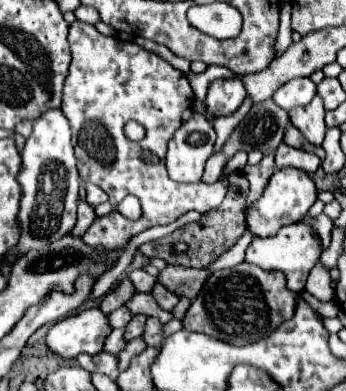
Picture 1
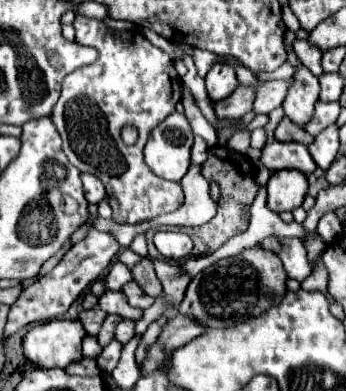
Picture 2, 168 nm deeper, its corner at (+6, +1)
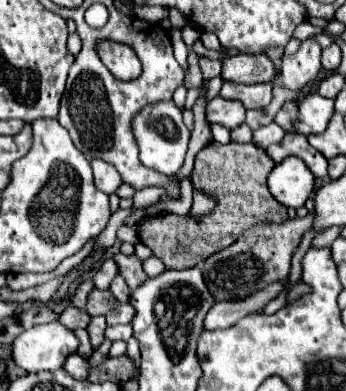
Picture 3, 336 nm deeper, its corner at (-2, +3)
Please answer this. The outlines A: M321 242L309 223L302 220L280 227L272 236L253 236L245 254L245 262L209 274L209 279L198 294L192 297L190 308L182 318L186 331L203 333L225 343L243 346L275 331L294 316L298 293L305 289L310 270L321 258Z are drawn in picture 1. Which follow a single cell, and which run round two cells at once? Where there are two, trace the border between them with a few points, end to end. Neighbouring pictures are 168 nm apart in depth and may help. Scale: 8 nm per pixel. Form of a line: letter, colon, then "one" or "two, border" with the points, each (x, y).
A: two, border (245, 262), (251, 262), (262, 269), (278, 270), (285, 277), (286, 285), (297, 294)

